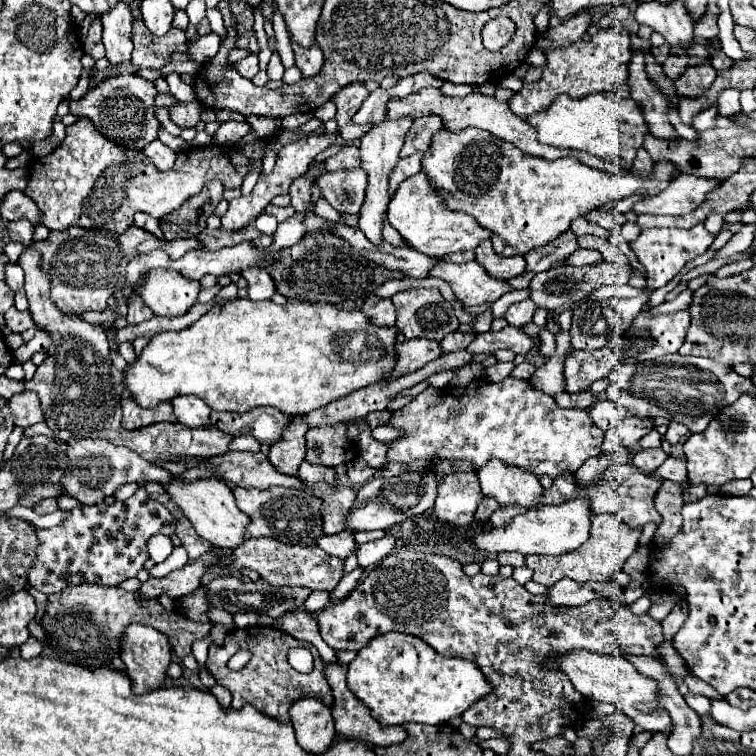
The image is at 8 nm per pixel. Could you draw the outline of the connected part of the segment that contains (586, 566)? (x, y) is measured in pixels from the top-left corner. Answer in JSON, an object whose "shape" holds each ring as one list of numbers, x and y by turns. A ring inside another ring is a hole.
{"shape":[[594,514,592,530,588,542,584,542,578,550,562,554,562,556,526,556,526,566,534,572,532,580,544,586,552,586,562,578,572,578,576,582,604,582,610,580,618,570,624,568,628,556,636,550,640,540,640,530,632,530,622,524,622,520,614,514]]}

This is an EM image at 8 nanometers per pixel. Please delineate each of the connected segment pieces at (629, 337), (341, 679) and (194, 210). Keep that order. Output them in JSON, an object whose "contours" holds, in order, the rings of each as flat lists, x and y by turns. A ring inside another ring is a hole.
{"contours":[[[646,312,638,314,632,328,626,330,622,336,616,336,600,350,574,350,570,356,566,356,564,362,564,378,566,378,566,392,584,392,588,390,596,380,604,378,614,370,618,364,630,364,630,358,646,356,648,360,662,358,666,354,678,352,678,348,684,342,686,330,690,326,688,312,674,312,668,316,646,316]],[[330,664,326,666,326,680,332,686,334,692,334,708,332,708,332,716,334,716,334,726,336,726,336,734,348,740,360,740,366,742,368,746,392,746,392,744,400,744,402,740,406,740,406,730,402,726,380,726,372,716,370,716,370,708,366,708,366,704,362,704,362,700,358,700,346,684,346,668,342,664]],[[214,180,206,184,198,196,192,196,186,204,182,204,182,208,174,210,170,216,164,216,160,220,164,238,194,238,198,232,202,232,206,228,206,218,222,200,222,192,222,184]]]}

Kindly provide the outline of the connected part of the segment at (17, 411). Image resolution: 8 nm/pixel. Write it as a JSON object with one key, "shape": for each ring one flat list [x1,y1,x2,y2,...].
{"shape":[[20,392,14,394,8,400,14,416,16,416,16,426,28,428,36,422,42,422,42,410,40,410,40,400,36,392]]}

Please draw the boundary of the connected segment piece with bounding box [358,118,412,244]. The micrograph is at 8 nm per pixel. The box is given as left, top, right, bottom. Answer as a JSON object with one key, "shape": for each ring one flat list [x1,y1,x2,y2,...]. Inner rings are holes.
{"shape":[[400,118,400,120,384,120,376,126,370,128,370,132,360,140,360,156,362,156,362,168,368,174,368,188,366,188,366,200,362,204,360,210,360,220,358,220,358,228,364,232,364,236,372,242,372,244,382,244,384,236,382,236,382,222,386,218,386,208,390,202,390,194,388,194,388,178,394,172,398,160,400,160,400,150,406,138,406,132,412,124,412,118]]}

